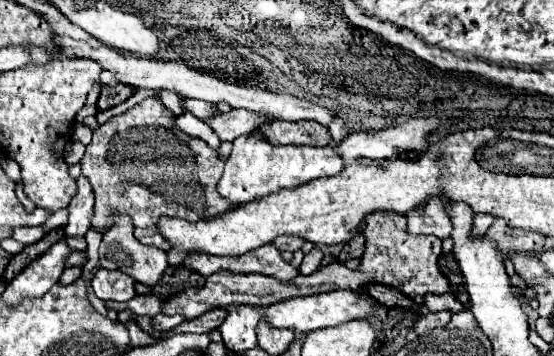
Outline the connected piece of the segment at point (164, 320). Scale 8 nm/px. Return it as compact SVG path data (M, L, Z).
M156 315L152 317L152 327L154 331L170 331L172 327L180 325L184 321L184 317L180 315Z

